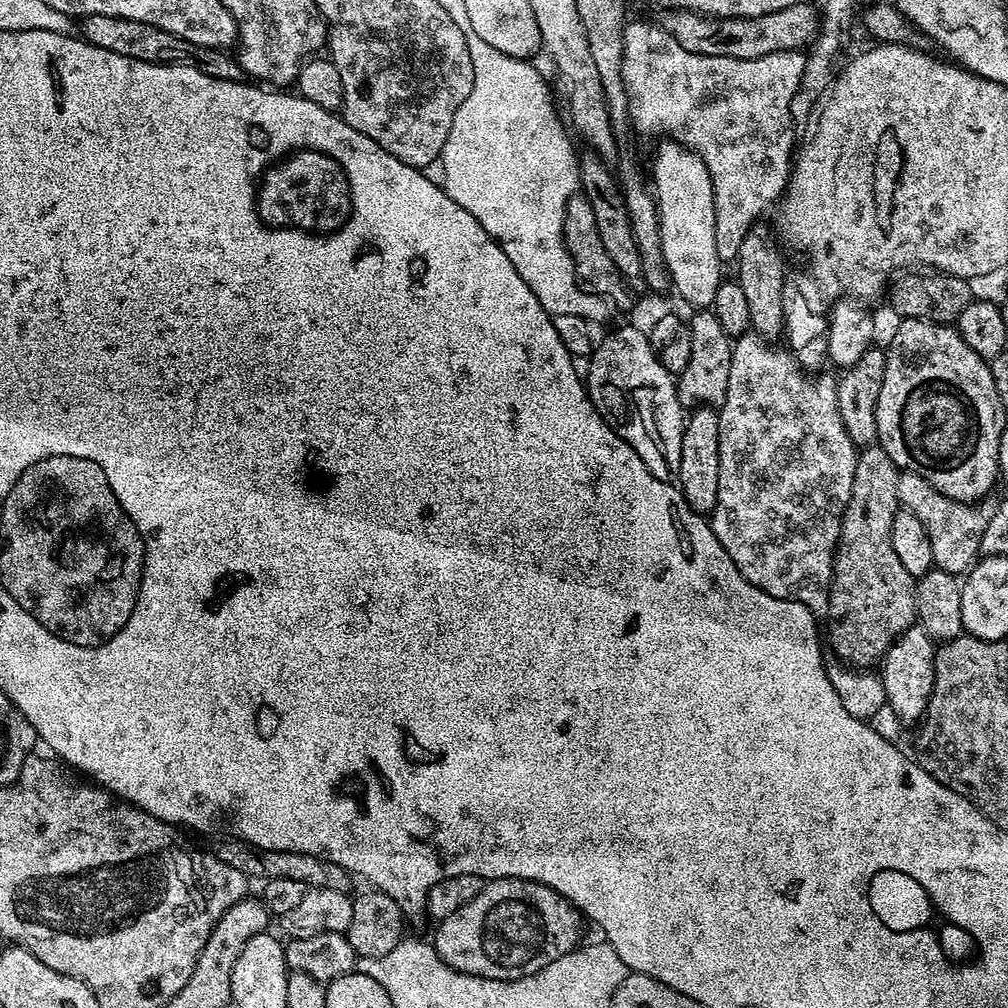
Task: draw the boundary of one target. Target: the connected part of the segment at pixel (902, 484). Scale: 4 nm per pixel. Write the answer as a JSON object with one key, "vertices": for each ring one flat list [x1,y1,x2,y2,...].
{"vertices":[[901,471,898,478,898,498,903,507,922,518,922,526,926,526,926,535,930,538,930,550,934,550,933,565,955,577,967,573,980,556,982,534,986,534,986,526,990,526,990,518,994,518,997,501,985,498,974,504,958,502,934,490,926,478,905,471]]}

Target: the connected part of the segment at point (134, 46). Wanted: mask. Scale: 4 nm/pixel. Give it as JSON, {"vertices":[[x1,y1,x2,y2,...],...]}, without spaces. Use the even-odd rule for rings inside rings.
{"vertices":[[94,14,83,17,82,24,84,24,83,39,89,44,102,46,102,50,114,50,114,54,122,54,126,58,134,58,151,64,194,66,194,70,202,70,202,74,206,74,209,78,218,78,222,82,241,82,246,76,235,55,218,48,207,48,198,46,194,42,186,42,186,38,178,38,178,34,158,30,158,26,150,26,146,22]]}

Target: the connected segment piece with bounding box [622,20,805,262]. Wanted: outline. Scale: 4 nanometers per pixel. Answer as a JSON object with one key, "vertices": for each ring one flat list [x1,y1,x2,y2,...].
{"vertices":[[636,20,625,23,624,41,622,42,622,82,628,95,628,116,632,119,633,129,644,136,656,136,655,138,671,138,678,144,683,144,706,162,710,170,710,178,714,186,714,214,716,215,716,241,718,242,718,254,724,262,735,261,742,250,742,238,752,228,752,225,761,219,760,215,768,207,775,205,784,195,784,189,788,187,790,169,794,163,794,144,792,148,792,128,794,121,790,102,798,90,798,82,802,78,805,53,797,50,794,52,779,52,778,54,766,54,766,58,726,58,725,56,699,56,690,50,682,50,666,30,660,28,659,23,647,24,644,20]]}

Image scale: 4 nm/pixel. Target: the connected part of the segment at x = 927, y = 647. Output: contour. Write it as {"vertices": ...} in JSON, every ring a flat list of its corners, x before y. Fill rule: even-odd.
{"vertices":[[919,626,907,628,898,639,891,644,879,665,879,687,886,690,888,705,894,714,898,714,900,723,905,726,919,725,928,711,928,700,934,690,934,658,937,645]]}

